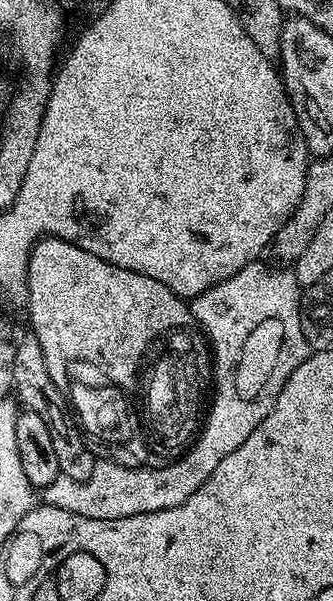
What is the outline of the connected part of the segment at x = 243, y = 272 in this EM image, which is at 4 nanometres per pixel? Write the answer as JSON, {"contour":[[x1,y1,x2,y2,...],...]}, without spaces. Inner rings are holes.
{"contour":[[258,260,239,268,235,276,192,299,193,315,211,347,211,382,215,390,217,386,213,407,208,407,192,445,168,466,121,466,98,460,87,480,54,480,43,490,44,505,67,508,67,512,91,516,91,520,119,520,123,516,175,508,263,424,271,408,275,408,287,376,311,353,301,327,303,290,297,284,296,273,289,268,272,270,263,263]]}

